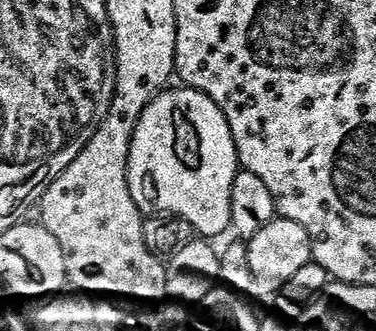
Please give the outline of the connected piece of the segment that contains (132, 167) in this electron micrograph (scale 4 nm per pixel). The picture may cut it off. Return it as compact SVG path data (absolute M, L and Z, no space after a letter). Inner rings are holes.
M166 88L156 94L137 120L129 148L129 187L142 212L174 214L187 220L202 239L214 240L233 225L231 188L239 169L235 140L220 106L203 92Z

